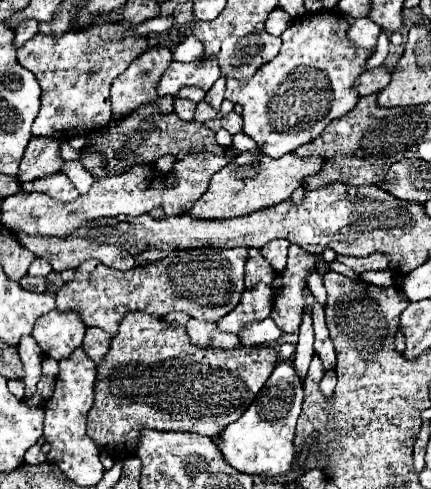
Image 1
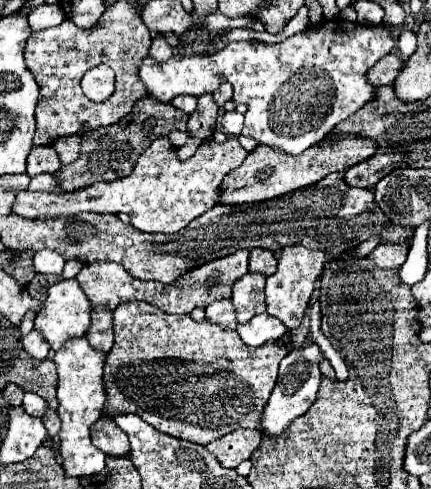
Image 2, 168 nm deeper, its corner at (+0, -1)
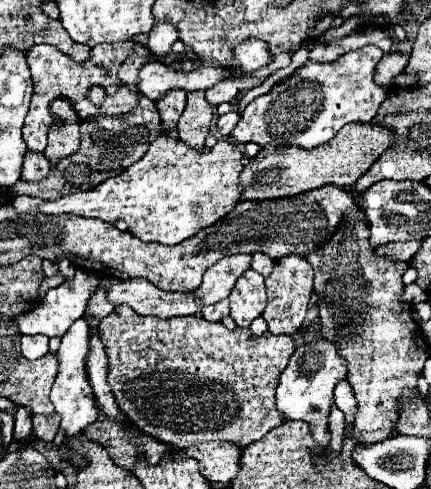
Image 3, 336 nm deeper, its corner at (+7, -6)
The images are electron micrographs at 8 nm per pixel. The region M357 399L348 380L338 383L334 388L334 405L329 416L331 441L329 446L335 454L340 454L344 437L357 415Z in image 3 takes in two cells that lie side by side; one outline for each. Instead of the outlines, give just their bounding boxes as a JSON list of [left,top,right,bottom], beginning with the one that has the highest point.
[[334,380,357,430],[329,406,347,454]]

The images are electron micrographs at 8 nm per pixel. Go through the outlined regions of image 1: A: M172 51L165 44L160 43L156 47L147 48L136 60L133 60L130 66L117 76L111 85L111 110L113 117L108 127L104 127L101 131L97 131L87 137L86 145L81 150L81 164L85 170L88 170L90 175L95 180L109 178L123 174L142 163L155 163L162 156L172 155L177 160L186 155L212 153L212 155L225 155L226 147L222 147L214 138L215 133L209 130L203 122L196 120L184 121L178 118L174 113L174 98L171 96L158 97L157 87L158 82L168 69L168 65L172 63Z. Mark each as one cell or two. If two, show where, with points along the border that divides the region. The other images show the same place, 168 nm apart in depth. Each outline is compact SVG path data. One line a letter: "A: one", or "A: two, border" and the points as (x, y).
A: two, border (173, 112), (165, 113), (152, 101), (147, 101), (101, 131)

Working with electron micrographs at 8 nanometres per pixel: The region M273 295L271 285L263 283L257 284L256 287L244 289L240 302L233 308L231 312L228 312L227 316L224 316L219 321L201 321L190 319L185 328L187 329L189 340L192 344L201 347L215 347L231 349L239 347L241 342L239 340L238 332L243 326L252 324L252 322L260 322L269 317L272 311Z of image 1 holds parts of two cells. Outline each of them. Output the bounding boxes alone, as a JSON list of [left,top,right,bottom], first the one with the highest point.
[[217,283,272,335],[185,319,241,349]]

